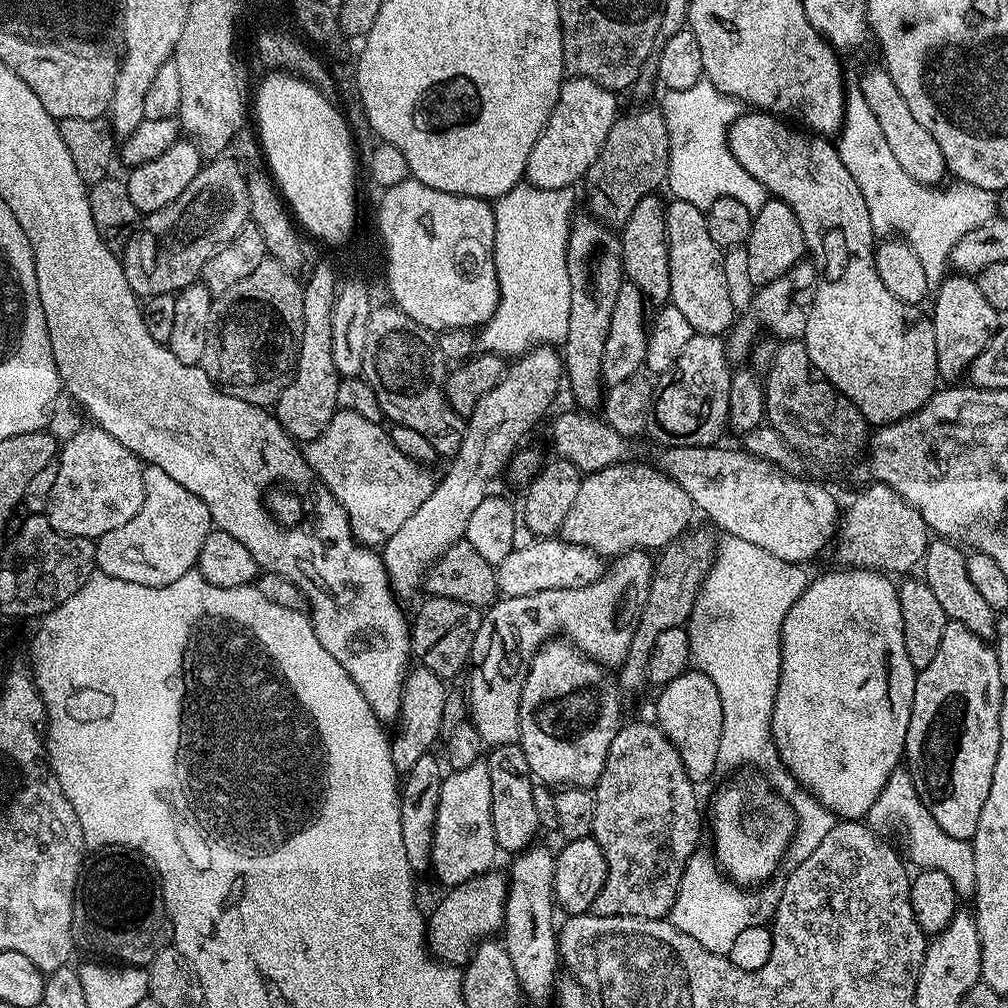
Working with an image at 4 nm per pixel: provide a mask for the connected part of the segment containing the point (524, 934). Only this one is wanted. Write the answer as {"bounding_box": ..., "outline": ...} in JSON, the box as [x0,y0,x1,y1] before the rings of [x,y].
{"bounding_box":[502,842,561,1004],"outline":[[[540,842],[533,843],[523,852],[515,853],[512,864],[512,876],[508,880],[508,897],[504,903],[504,926],[502,929],[502,943],[506,954],[510,954],[510,963],[514,966],[514,974],[518,974],[520,991],[525,1001],[533,1000],[540,1004],[551,997],[558,982],[557,968],[561,965],[558,947],[558,924],[552,921],[554,912],[554,897],[552,895],[552,875],[556,865],[553,849],[543,848]]]}

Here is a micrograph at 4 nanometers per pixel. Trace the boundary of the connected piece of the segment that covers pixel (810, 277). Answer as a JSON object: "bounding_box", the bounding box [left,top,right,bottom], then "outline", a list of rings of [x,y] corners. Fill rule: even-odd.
{"bounding_box":[726,259,816,362],"outline":[[[811,259],[797,262],[786,274],[774,278],[774,282],[761,284],[755,289],[752,307],[743,313],[744,316],[733,323],[726,336],[726,355],[729,361],[744,362],[752,343],[756,340],[756,331],[765,328],[777,336],[777,341],[800,340],[804,335],[808,315],[812,309],[812,293],[816,290],[816,266]]]}

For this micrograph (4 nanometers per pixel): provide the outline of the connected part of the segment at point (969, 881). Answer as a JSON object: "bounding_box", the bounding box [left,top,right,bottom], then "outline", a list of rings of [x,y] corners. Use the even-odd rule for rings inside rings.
{"bounding_box":[866,766,975,898],"outline":[[[901,766],[893,770],[886,786],[878,794],[874,806],[870,806],[866,820],[876,830],[888,828],[893,824],[900,831],[900,836],[908,847],[907,859],[909,861],[912,859],[917,864],[915,866],[917,869],[942,870],[942,874],[946,874],[946,878],[954,882],[957,897],[968,898],[973,895],[975,876],[974,850],[971,843],[958,838],[950,838],[950,834],[946,834],[946,830],[942,830],[938,822],[934,822],[934,814],[926,810],[922,798],[918,798],[918,790],[914,790],[914,782],[907,767]]]}

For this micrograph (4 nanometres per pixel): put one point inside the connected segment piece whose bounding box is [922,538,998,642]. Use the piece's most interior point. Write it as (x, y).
(944, 571)

